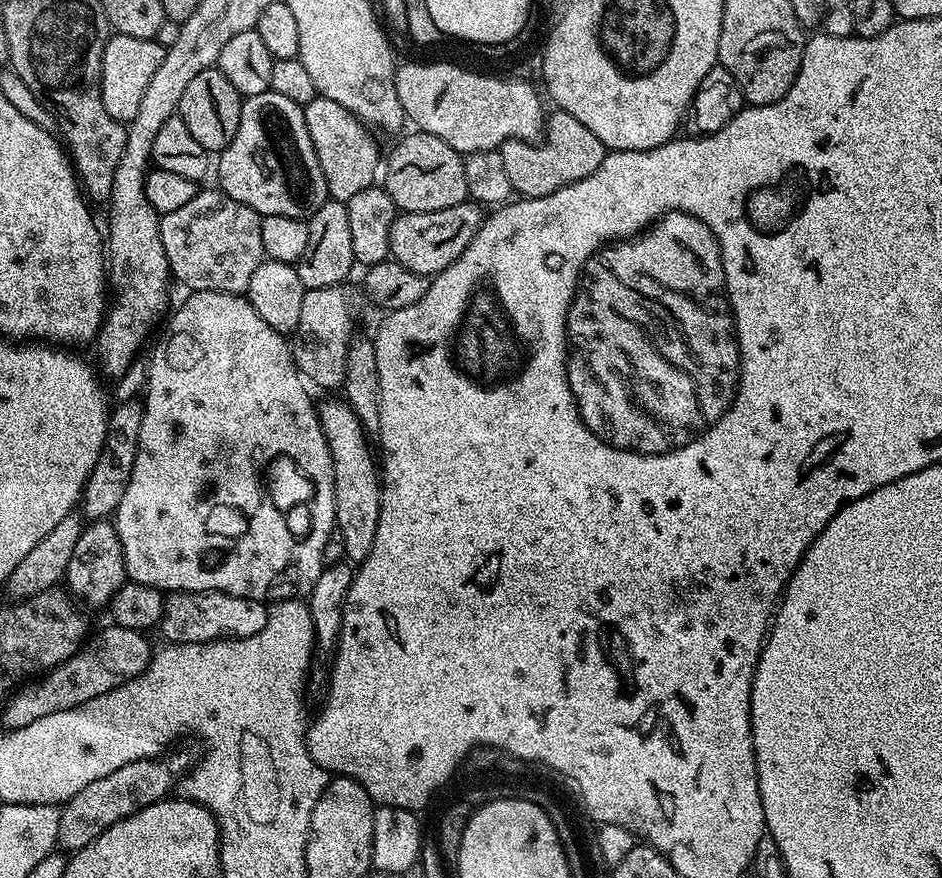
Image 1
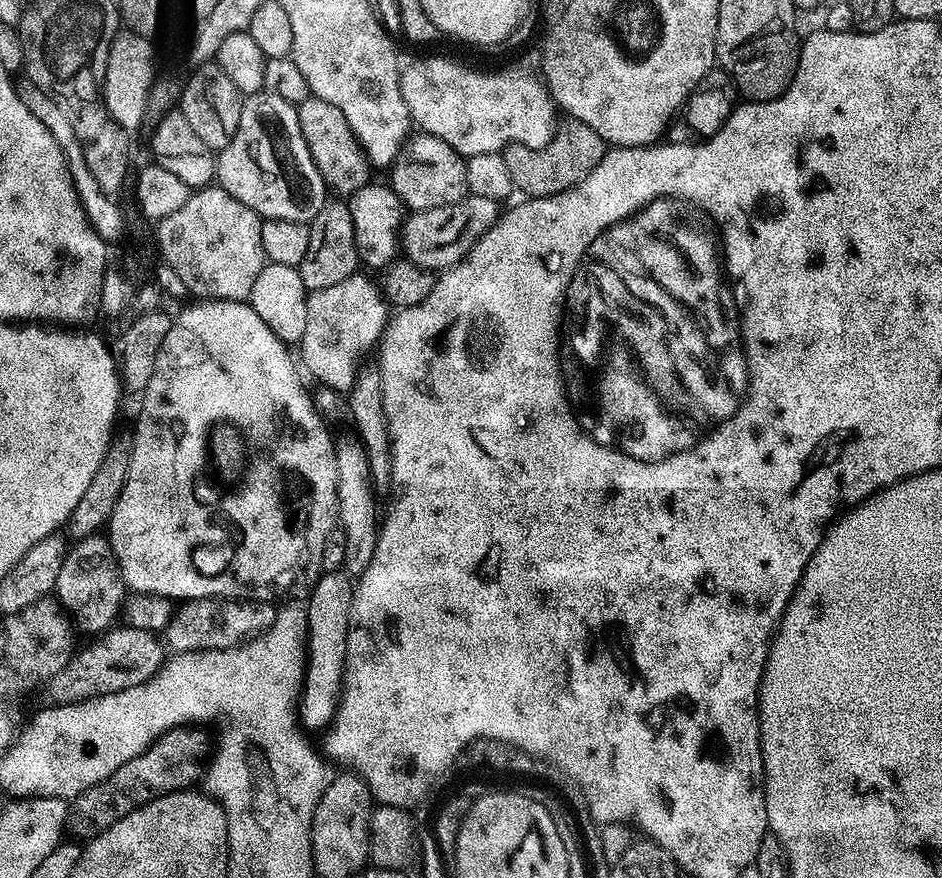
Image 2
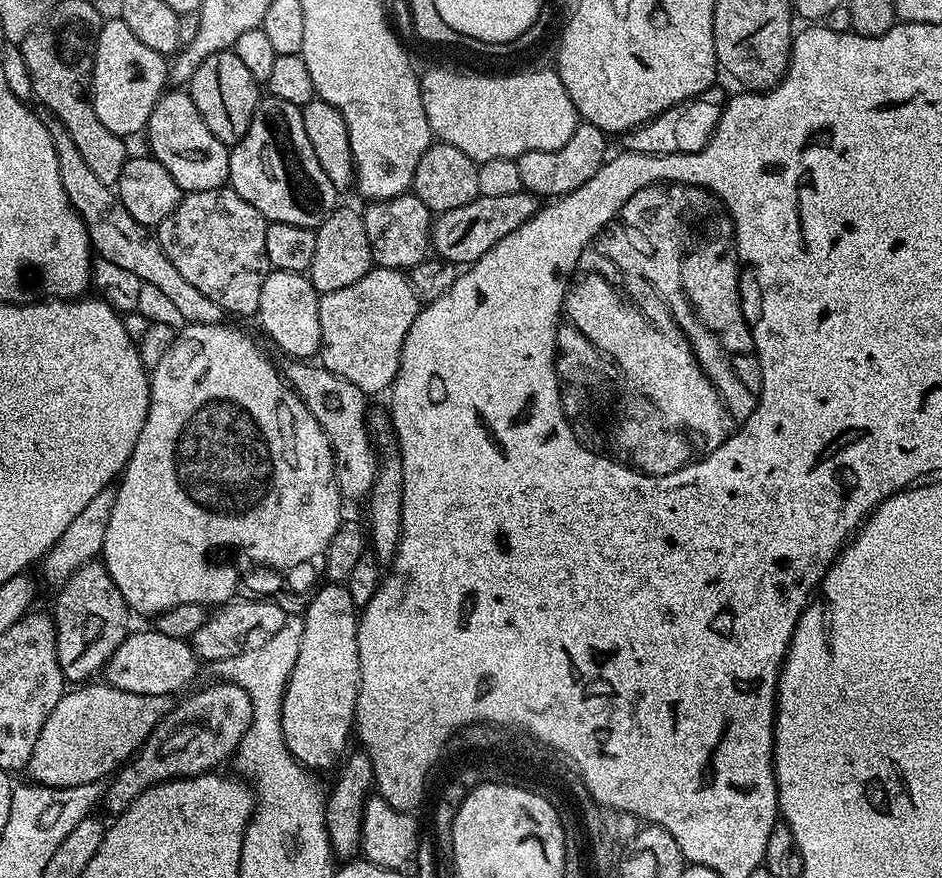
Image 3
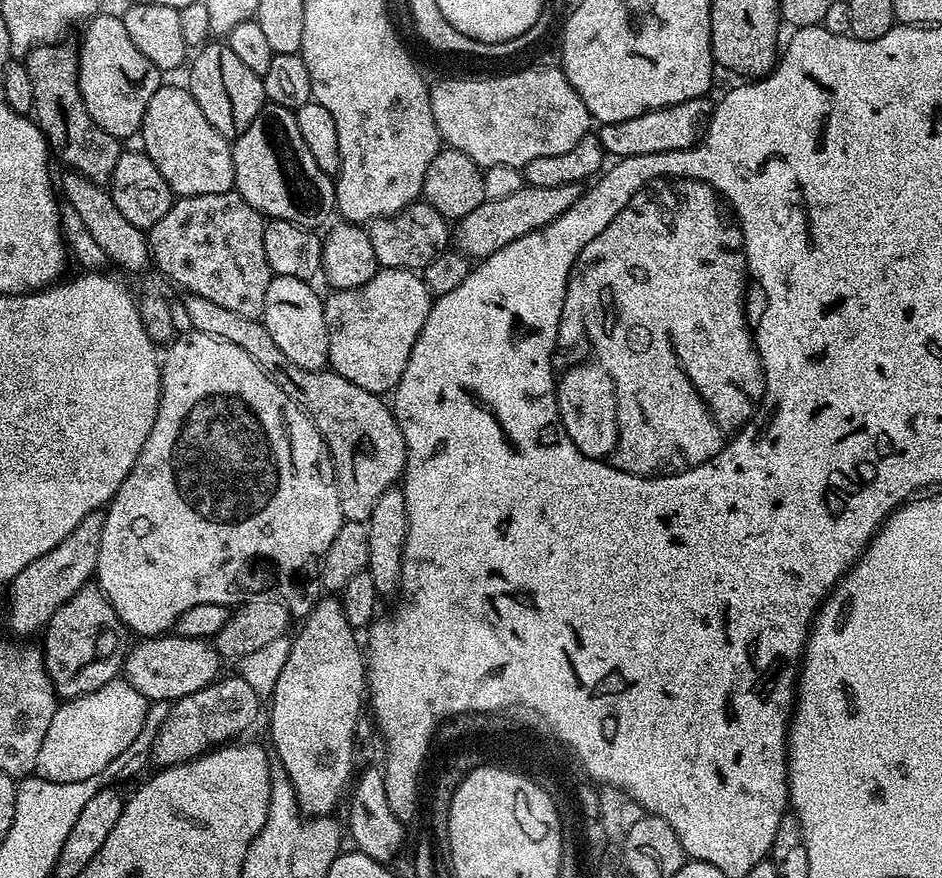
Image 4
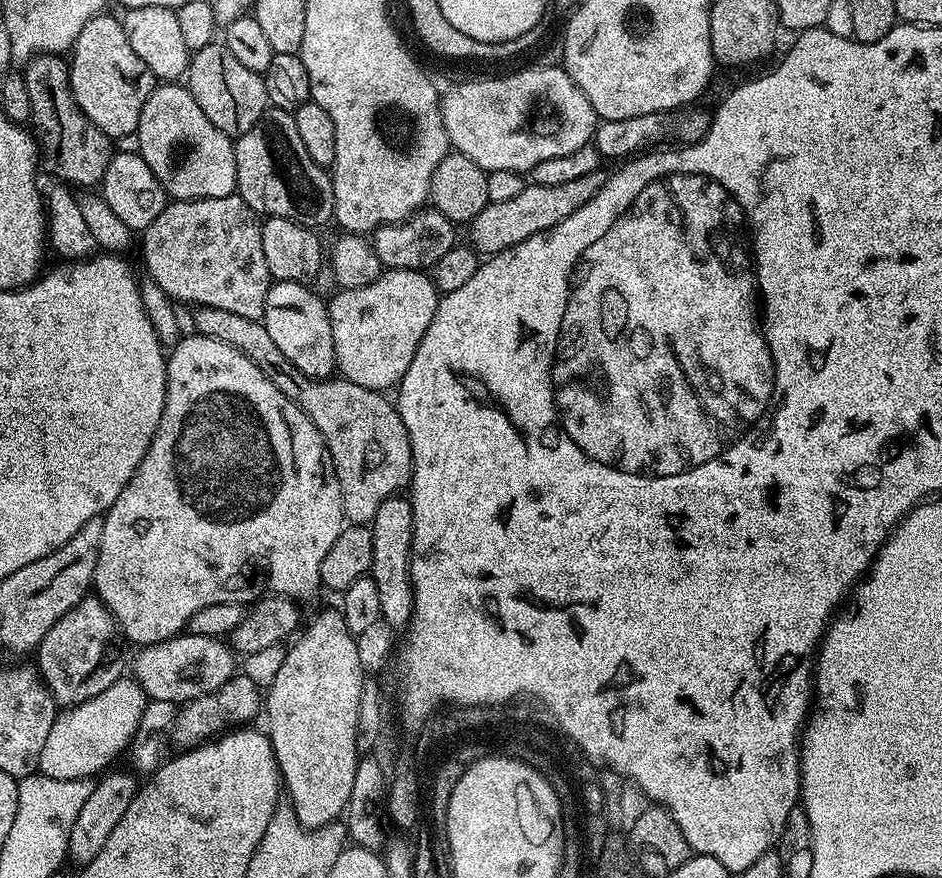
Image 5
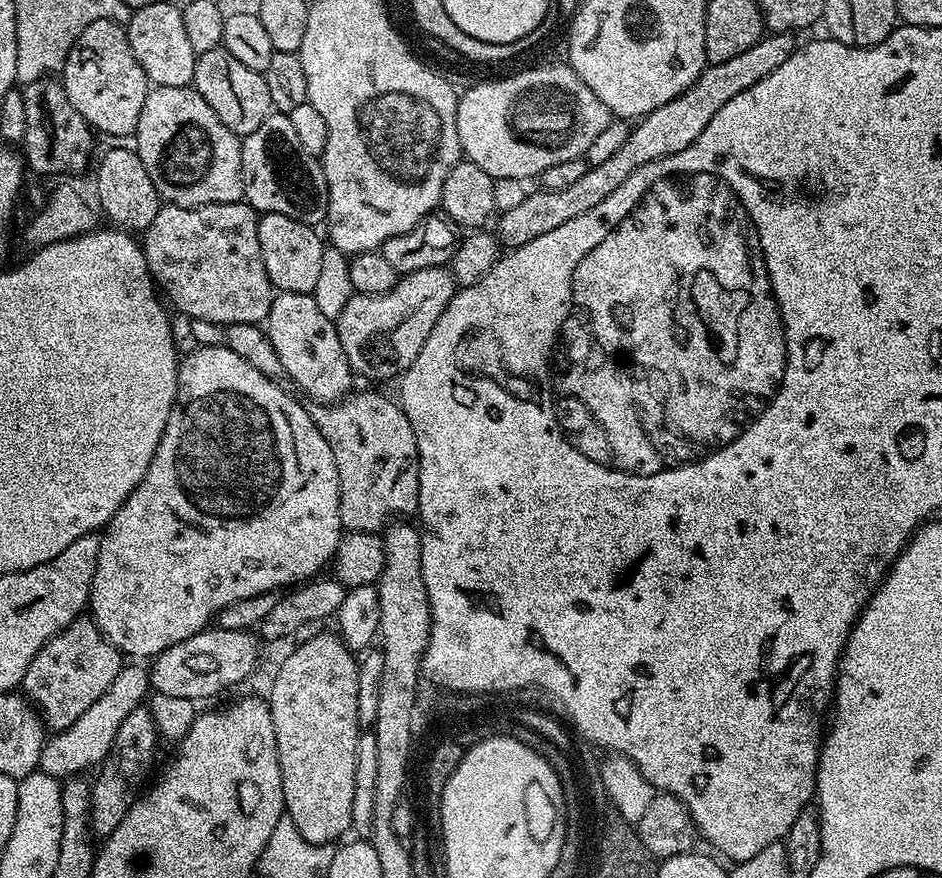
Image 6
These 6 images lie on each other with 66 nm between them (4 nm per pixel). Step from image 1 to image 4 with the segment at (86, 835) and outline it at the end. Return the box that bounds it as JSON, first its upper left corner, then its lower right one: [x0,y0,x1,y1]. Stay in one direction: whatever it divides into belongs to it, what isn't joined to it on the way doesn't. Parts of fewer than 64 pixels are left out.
[153,674,261,768]

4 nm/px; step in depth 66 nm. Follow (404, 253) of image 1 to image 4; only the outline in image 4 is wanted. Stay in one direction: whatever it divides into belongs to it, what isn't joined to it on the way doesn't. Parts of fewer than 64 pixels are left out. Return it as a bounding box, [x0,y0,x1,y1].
[454,184,582,258]

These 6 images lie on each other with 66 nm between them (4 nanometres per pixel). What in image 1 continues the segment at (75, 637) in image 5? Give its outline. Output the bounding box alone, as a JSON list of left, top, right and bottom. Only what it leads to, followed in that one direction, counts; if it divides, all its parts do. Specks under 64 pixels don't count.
[63,519,125,610]

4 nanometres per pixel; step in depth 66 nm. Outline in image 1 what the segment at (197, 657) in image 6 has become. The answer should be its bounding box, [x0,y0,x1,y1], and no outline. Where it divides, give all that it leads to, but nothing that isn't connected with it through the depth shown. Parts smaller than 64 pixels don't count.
[3,623,154,730]

